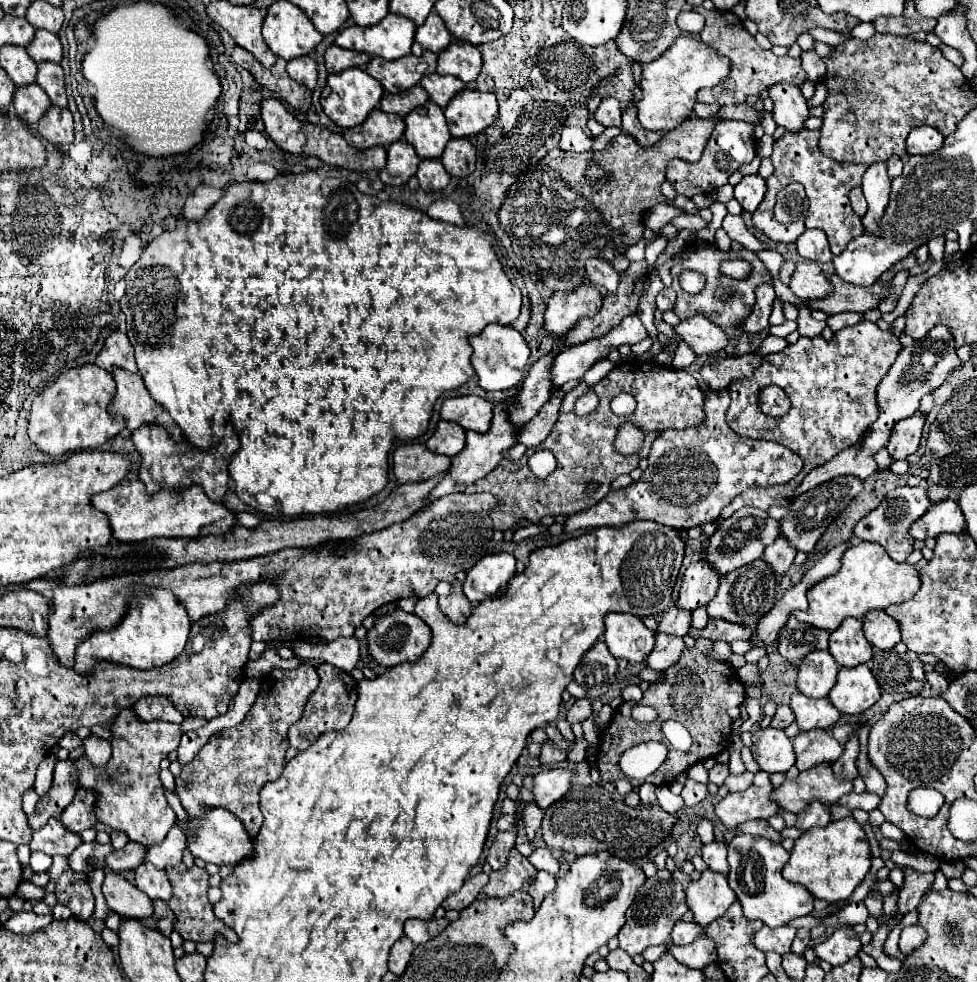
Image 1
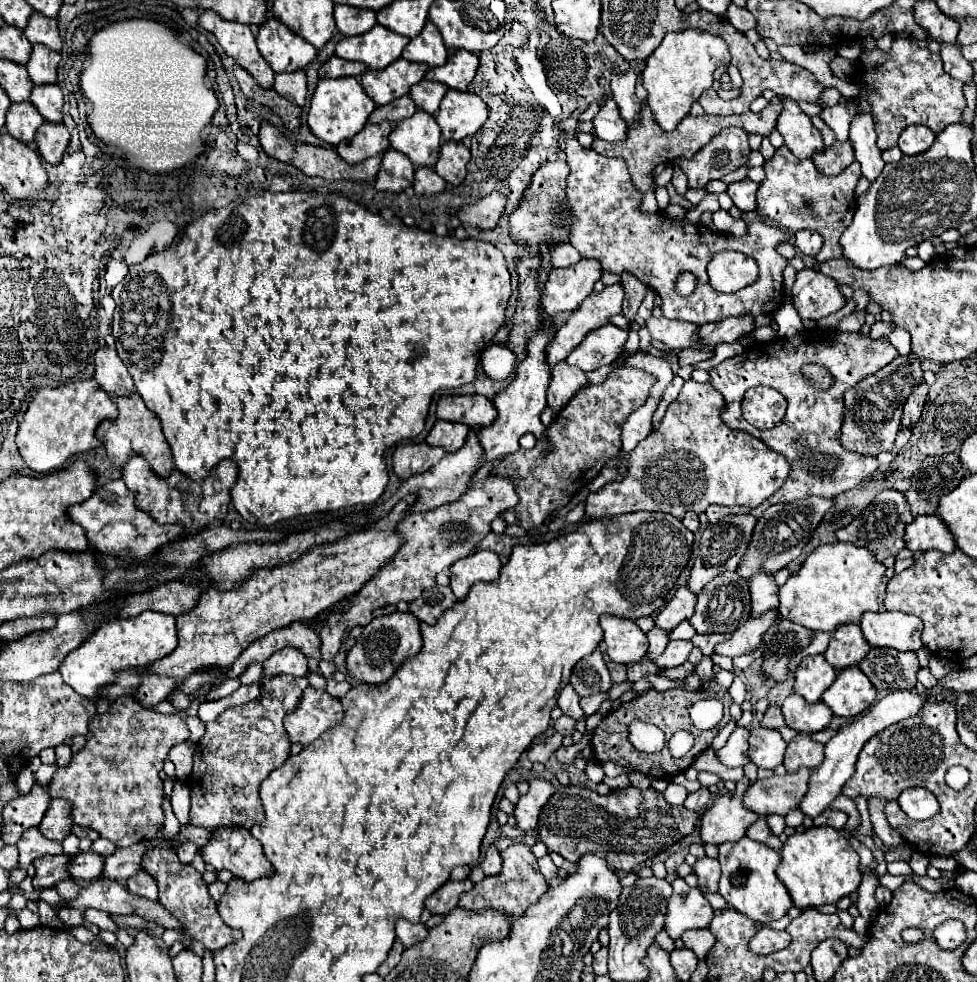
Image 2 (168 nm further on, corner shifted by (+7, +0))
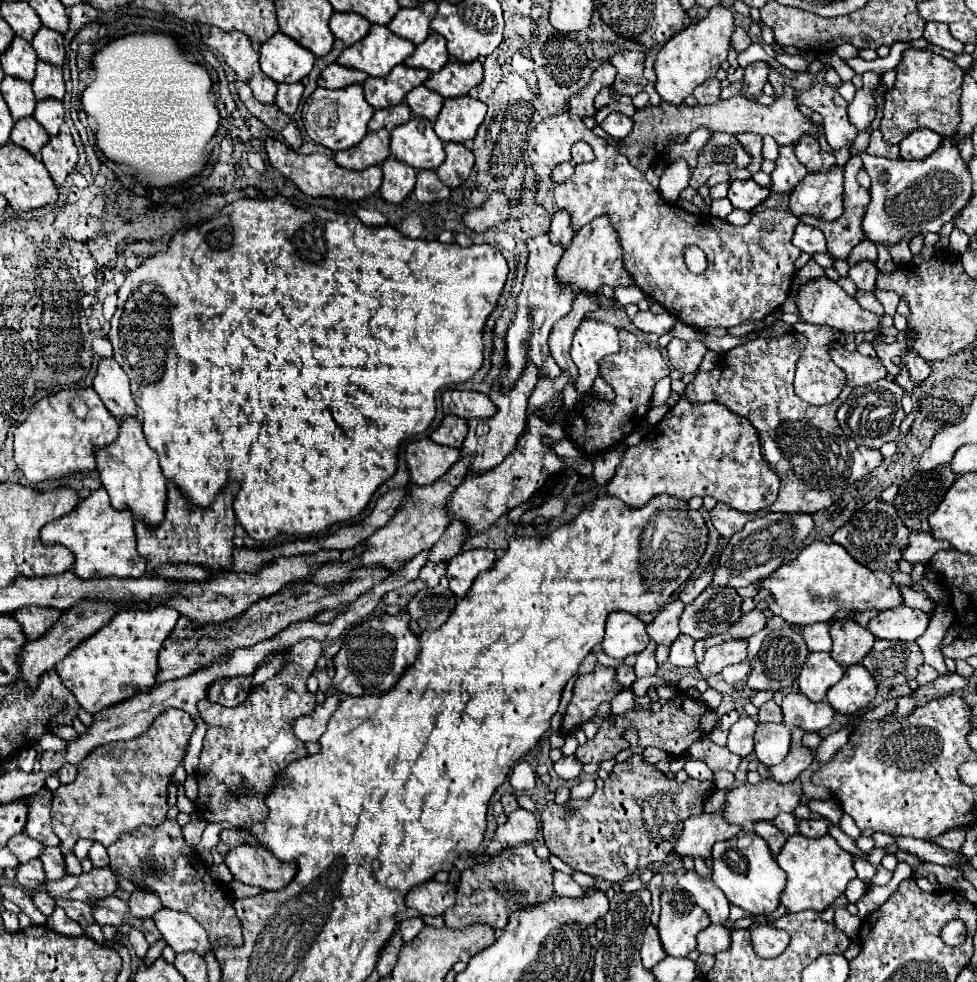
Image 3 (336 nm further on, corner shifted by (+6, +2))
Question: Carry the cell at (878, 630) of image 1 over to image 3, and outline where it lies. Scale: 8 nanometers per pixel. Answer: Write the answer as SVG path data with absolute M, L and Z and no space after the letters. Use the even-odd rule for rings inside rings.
M899 606L883 610L877 618L869 622L867 628L875 638L915 642L919 636L925 634L927 626L929 626L929 616L923 610Z

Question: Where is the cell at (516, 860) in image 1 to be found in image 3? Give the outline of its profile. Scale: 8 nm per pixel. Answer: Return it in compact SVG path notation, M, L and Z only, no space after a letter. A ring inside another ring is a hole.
M533 844L507 848L493 860L461 872L455 906L443 914L445 926L461 930L473 924L489 924L493 930L503 930L511 912L543 904L553 896L553 872L549 860L537 858Z

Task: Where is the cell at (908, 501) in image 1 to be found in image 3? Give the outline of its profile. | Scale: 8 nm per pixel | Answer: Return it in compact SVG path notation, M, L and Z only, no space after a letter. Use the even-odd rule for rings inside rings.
M871 500L867 506L863 506L859 512L853 514L853 518L841 526L835 534L833 534L833 542L841 544L853 560L857 560L859 564L871 568L871 570L881 570L881 572L897 572L899 570L899 560L901 560L901 550L907 544L909 538L909 530L903 526L903 522L899 520L893 504L887 504L883 500Z

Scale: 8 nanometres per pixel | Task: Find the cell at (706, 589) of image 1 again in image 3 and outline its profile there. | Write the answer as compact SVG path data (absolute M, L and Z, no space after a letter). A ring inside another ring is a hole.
M673 600L655 616L653 622L647 624L647 634L657 646L671 646L673 640L679 636L677 622L681 618L683 608L685 604L681 600Z

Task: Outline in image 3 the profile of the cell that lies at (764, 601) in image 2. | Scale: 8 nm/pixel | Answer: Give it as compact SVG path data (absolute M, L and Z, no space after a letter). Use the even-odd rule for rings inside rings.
M771 598L759 602L759 608L755 608L753 612L743 614L743 616L729 628L727 636L729 636L729 638L735 638L735 640L745 640L745 638L757 634L759 630L763 630L765 624L767 624L767 618L765 618L763 612L765 612L765 608L767 608L769 604L771 604Z

